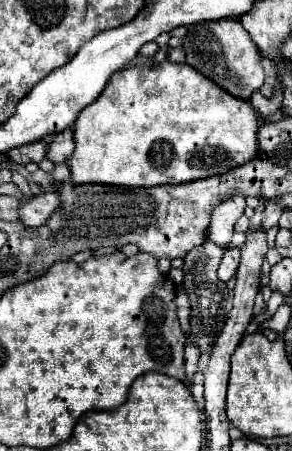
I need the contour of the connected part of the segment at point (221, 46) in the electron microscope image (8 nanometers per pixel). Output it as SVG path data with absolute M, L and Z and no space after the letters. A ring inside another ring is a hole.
M222 19L210 23L196 23L188 27L184 37L186 63L200 71L204 77L212 79L218 87L228 91L230 95L250 101L252 93L264 85L264 69L260 63L260 51L246 35L246 29L238 19Z

